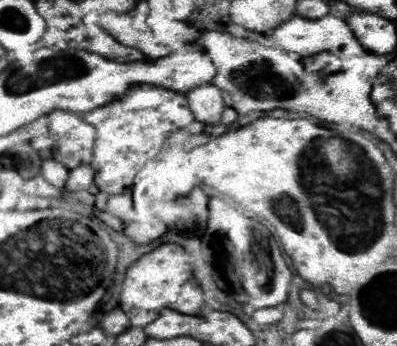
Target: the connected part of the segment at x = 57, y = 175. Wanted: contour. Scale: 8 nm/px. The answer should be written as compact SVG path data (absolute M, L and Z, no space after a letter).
M44 159L40 173L42 173L42 177L44 177L48 183L52 183L54 187L64 189L66 179L68 179L68 169L66 169L62 163L58 163L58 161L54 161L54 159Z

